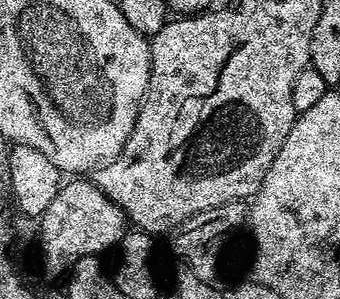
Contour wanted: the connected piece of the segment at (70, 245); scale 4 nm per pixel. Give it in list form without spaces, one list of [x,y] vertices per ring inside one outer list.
[[[68,179],[61,184],[58,195],[50,207],[38,218],[40,249],[44,252],[44,265],[50,272],[75,266],[86,257],[96,257],[108,248],[119,246],[126,232],[126,213],[106,196],[92,179]]]

